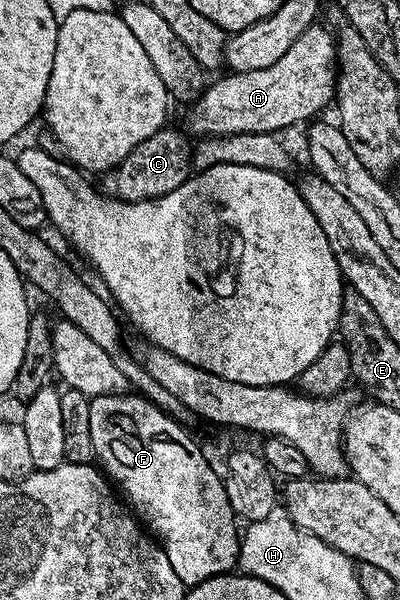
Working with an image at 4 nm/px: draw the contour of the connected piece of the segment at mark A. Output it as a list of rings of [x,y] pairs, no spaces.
[[[314,25],[299,36],[275,65],[267,65],[267,69],[225,73],[222,79],[214,83],[212,80],[201,92],[200,99],[188,108],[188,130],[197,137],[281,133],[284,127],[304,124],[320,116],[317,114],[334,102],[336,90],[337,41],[334,32],[328,26]]]

